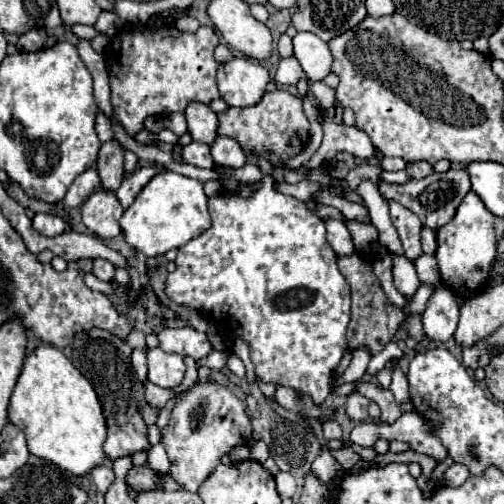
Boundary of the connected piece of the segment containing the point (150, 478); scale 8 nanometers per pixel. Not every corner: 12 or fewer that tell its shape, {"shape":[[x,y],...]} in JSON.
{"shape":[[147,465],[131,469],[129,483],[137,493],[155,489],[159,475]]}

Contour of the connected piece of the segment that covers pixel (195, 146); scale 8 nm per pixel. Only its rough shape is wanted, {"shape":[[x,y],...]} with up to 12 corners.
{"shape":[[209,145],[183,147],[183,161],[195,167],[213,169]]}

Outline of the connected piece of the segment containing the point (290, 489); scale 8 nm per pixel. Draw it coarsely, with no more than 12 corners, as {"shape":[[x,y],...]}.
{"shape":[[277,473],[277,493],[281,499],[295,495],[295,479]]}

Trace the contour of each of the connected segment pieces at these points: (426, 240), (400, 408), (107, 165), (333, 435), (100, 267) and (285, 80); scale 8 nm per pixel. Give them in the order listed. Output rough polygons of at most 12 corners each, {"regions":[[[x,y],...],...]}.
{"regions":[[[433,229],[421,231],[423,253],[433,255],[437,239]],[[359,381],[357,391],[375,401],[381,421],[395,423],[411,409],[411,401],[397,403],[391,391]],[[117,141],[101,145],[97,173],[103,189],[119,189],[125,169]],[[323,421],[325,439],[341,439],[337,421]],[[93,259],[93,275],[113,281],[115,265],[105,259]],[[295,57],[281,59],[275,81],[297,85],[307,79]]]}

